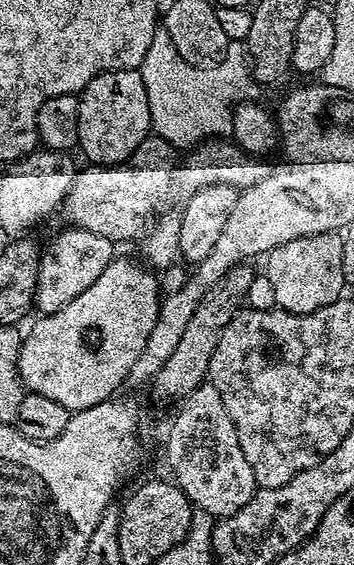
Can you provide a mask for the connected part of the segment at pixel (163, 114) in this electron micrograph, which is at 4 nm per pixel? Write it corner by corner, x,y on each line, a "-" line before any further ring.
158,32
151,40
151,48
147,48
147,56
143,56
143,64
139,67
141,79
147,88
147,104
149,105
149,125
152,133
158,138
166,138
174,147
193,146
200,138
209,138
212,134
228,135
233,128
233,107
237,93
247,82
247,58
242,47
230,45
228,56
212,67
202,68
187,64
175,52
175,44
163,32

